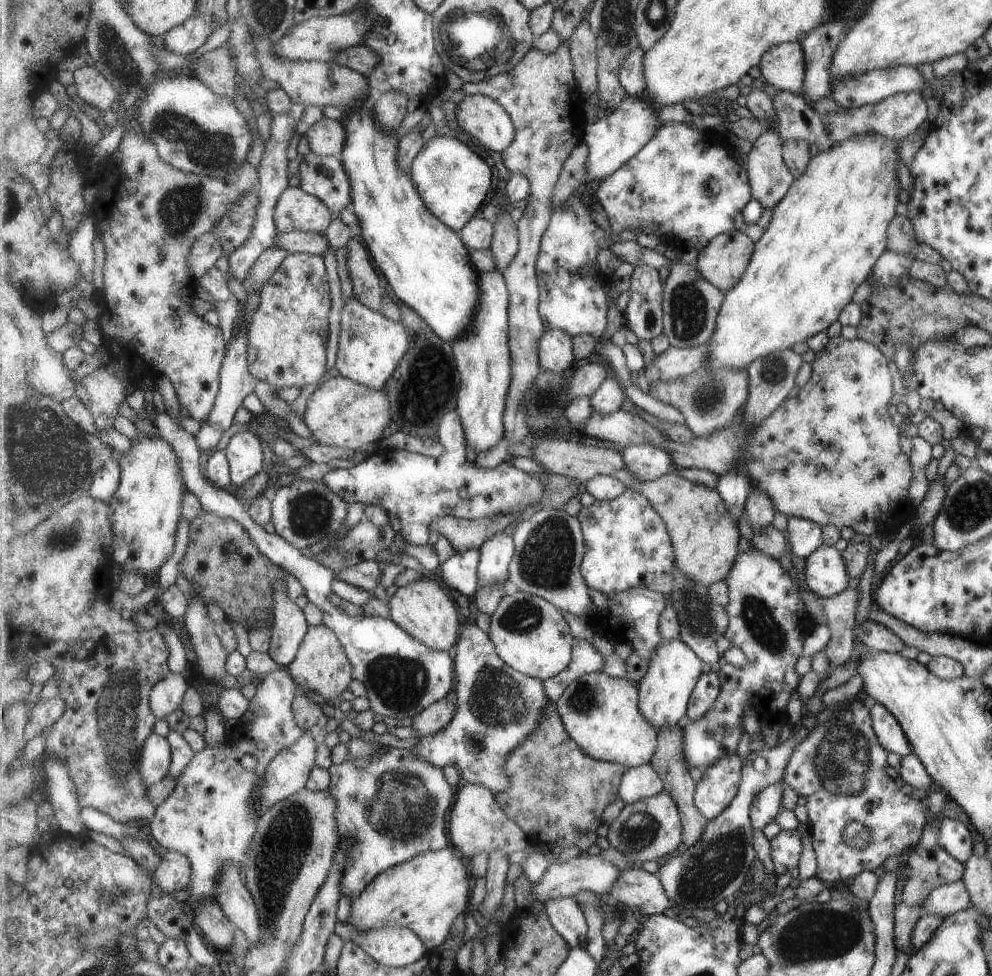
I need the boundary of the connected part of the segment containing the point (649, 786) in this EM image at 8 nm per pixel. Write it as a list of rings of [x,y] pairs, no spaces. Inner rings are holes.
[[[647,763],[627,769],[620,786],[619,796],[627,804],[651,798],[664,790],[663,779],[655,767]]]

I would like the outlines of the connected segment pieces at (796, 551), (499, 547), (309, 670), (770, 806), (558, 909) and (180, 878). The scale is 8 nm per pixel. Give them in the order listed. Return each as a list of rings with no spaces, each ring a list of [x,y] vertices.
[[[798,516],[789,518],[787,530],[793,557],[797,561],[806,559],[822,543],[820,528],[818,524]]]
[[[497,534],[488,538],[481,548],[482,556],[478,566],[480,587],[503,584],[510,580],[510,562],[516,553],[514,538]]]
[[[323,623],[318,626],[310,626],[307,635],[299,648],[297,657],[289,664],[289,671],[295,682],[305,691],[311,691],[320,695],[324,702],[336,704],[349,684],[353,682],[354,670],[345,654],[345,648],[341,644],[337,634],[333,633]]]
[[[784,782],[772,784],[753,799],[750,815],[755,830],[763,830],[783,810],[784,786]]]
[[[576,897],[549,899],[545,908],[551,922],[571,948],[587,946],[589,925]]]
[[[169,851],[164,854],[161,864],[154,872],[154,883],[164,894],[185,890],[190,885],[193,869],[192,862],[183,853]]]

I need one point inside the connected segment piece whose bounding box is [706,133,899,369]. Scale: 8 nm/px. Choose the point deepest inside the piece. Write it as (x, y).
(828, 232)

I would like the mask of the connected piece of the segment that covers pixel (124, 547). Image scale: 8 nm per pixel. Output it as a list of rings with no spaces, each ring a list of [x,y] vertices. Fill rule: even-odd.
[[[139,435],[141,438],[132,442],[131,450],[117,456],[121,462],[123,478],[109,506],[112,507],[116,539],[113,544],[113,559],[120,564],[122,570],[137,570],[141,574],[147,574],[157,572],[157,570],[159,572],[161,566],[169,560],[175,550],[177,528],[179,528],[179,520],[182,519],[184,477],[179,464],[179,456],[167,440],[164,440],[161,435],[153,436],[153,438]]]

